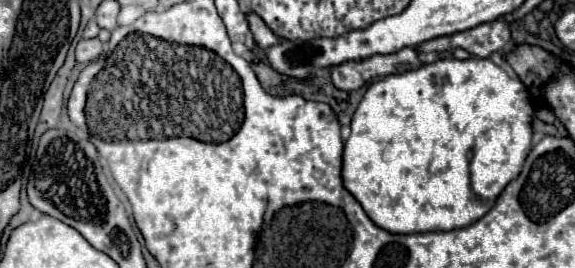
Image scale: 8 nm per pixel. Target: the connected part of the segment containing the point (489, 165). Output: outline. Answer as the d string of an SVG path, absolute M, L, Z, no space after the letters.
M440 59L416 71L388 75L368 87L352 117L352 133L344 143L344 187L388 233L468 227L486 215L502 189L518 177L532 147L532 113L522 81L512 79L490 59Z

